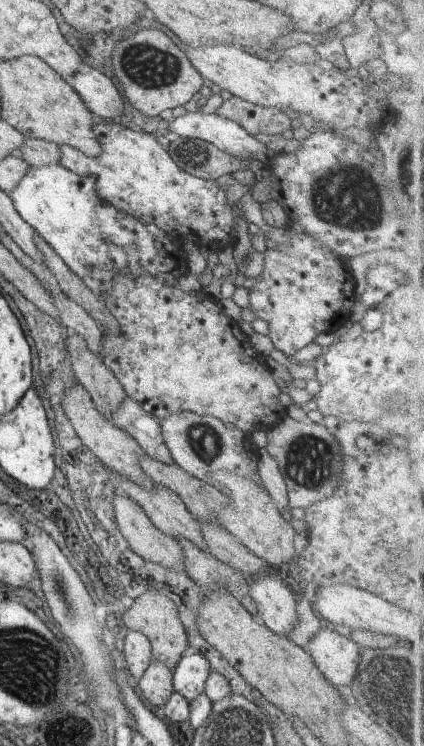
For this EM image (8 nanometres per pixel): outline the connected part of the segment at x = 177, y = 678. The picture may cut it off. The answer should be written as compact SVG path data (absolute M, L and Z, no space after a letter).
M190 646L187 647L173 671L173 688L191 701L205 692L205 684L211 669L205 656Z

